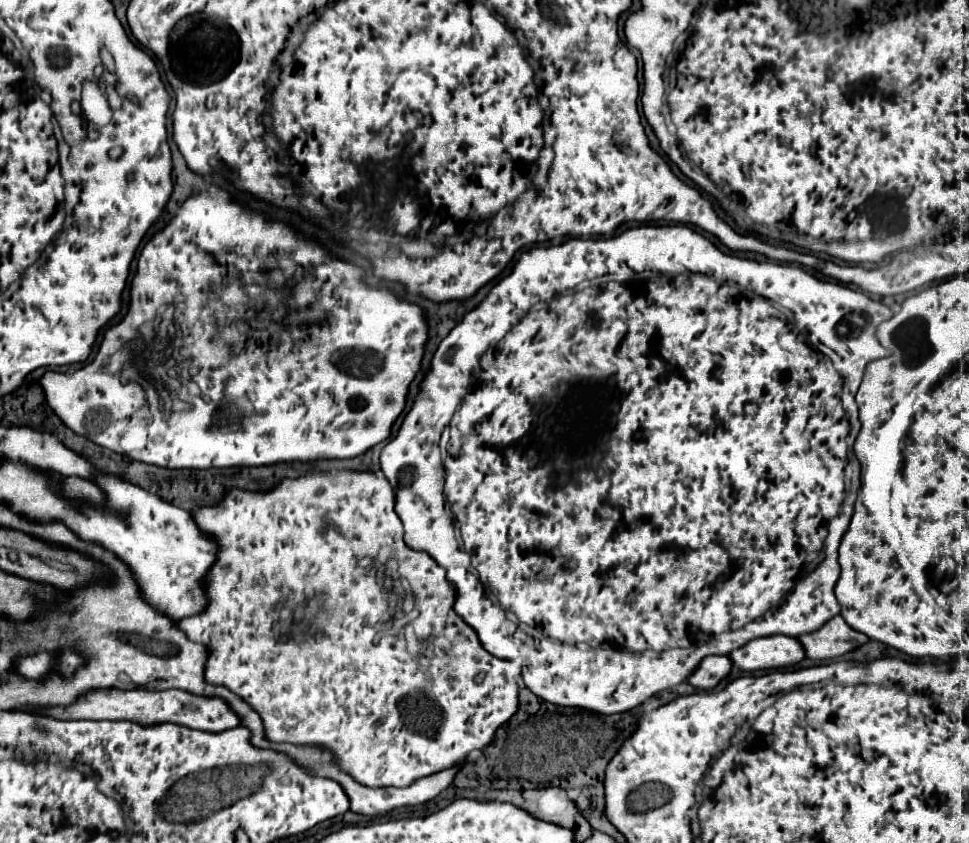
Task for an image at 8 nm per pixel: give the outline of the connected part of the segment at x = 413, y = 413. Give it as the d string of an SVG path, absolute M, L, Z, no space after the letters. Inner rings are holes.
M682 224L662 225L659 227L656 225L640 225L640 227L624 229L622 233L612 235L612 237L602 237L602 239L580 239L580 237L576 237L576 239L568 239L568 241L564 241L564 243L560 243L560 245L534 247L534 249L530 249L530 251L524 251L524 253L520 255L520 259L516 261L516 265L512 267L510 275L502 277L502 279L490 289L490 293L486 295L486 299L484 299L476 309L472 309L470 313L466 313L464 319L462 319L462 323L458 323L458 325L450 331L450 335L438 345L438 349L436 349L436 353L434 353L434 359L432 359L432 369L430 369L430 373L426 375L426 379L422 381L422 391L420 391L418 399L414 401L414 407L412 407L410 413L406 415L406 419L404 419L404 423L402 423L398 435L396 435L392 441L388 441L386 447L382 449L380 465L382 465L382 471L384 471L388 483L390 483L392 489L394 489L394 495L396 495L396 513L398 513L400 521L404 523L404 541L406 541L406 545L408 545L410 549L414 549L414 551L426 551L440 567L446 569L446 579L454 585L454 591L456 591L454 611L476 631L476 635L478 635L482 647L484 647L488 653L492 653L494 657L502 657L502 659L522 659L522 673L524 673L522 677L524 677L526 687L528 687L534 695L538 695L540 699L550 701L550 703L554 703L554 705L582 707L582 709L590 709L590 711L604 713L604 715L626 713L626 711L630 711L630 709L634 709L634 707L646 703L646 701L648 701L650 697L654 697L656 693L684 683L684 681L698 669L698 665L702 663L702 659L708 657L708 655L730 655L734 649L738 649L738 647L742 647L744 643L748 643L748 641L758 637L770 637L770 635L800 637L800 635L804 635L804 633L818 631L818 629L824 625L824 621L836 617L836 615L840 613L840 609L842 609L840 603L838 603L838 599L834 597L834 585L836 585L838 573L840 573L840 565L838 565L838 545L840 545L840 539L842 539L844 531L846 531L848 525L850 525L850 519L852 519L852 513L854 513L854 503L856 503L858 489L860 489L860 465L858 465L856 457L852 455L852 441L854 441L856 433L850 433L850 435L848 435L850 425L848 425L848 421L844 419L844 411L846 411L846 417L858 417L858 407L856 407L854 395L856 395L856 391L858 391L858 387L860 387L860 383L862 383L864 367L868 365L868 361L876 361L876 359L880 359L880 357L888 357L888 355L890 355L890 351L884 349L884 347L878 343L878 339L876 339L876 327L878 327L882 321L890 319L890 317L892 317L892 311L890 311L886 305L882 305L882 303L870 299L868 295L864 295L864 293L858 291L858 289L850 289L848 285L842 285L842 283L820 281L818 277L810 275L808 271L804 271L804 269L800 269L800 267L796 267L796 265L786 265L786 263L780 265L780 263L774 263L774 261L756 261L756 259L746 259L746 257L738 257L738 255L728 255L728 253L720 251L718 247L714 247L704 235L700 235L700 233L696 233L696 231L692 231L692 229L688 229L686 225ZM644 271L654 271L654 275L650 275L650 277L634 277L634 275L644 273ZM610 273L616 273L616 275L622 275L622 277L630 277L630 279L626 279L626 281L608 281L608 283L602 283L602 285L598 285L598 287L586 287L586 289L582 289L582 291L576 291L574 295L570 295L570 293L566 295L566 293L564 293L564 291L568 291L568 289L574 289L578 283L582 283L582 281L586 281L586 279L596 279L596 277L610 275ZM536 303L544 303L544 305L542 305L540 309L532 309ZM776 305L780 305L780 307L792 311L798 329L794 327L792 319L788 319L788 315L784 315L780 309L776 309ZM478 361L480 361L480 371L478 371L476 379L472 381L472 373L474 373L474 369L478 367ZM448 423L450 423L450 431L452 431L450 435L452 435L452 437L450 437L450 445L448 445L448 457L446 457L446 461L444 461L444 465L442 465L438 443L440 443L442 429L444 429ZM444 467L446 467L446 485L444 485ZM844 467L846 467L846 499L844 499ZM444 495L446 495L448 505L450 505L450 509L452 509L452 518L445 511L446 501ZM822 545L824 545L822 561L820 561L816 567L812 567L812 571L808 571L808 575L804 575L804 579L800 579L802 573L804 573L804 569L806 569L806 565L810 565L810 563L818 557ZM470 559L472 559L472 567L480 573L480 579L478 579L476 571L468 569L468 567L470 567ZM504 609L512 611L512 613L518 617L520 623L528 623L530 627L538 629L540 633L544 631L544 635L548 635L550 639L544 637L544 635L534 637L534 635L522 631L518 623L512 623L512 621L506 619Z

